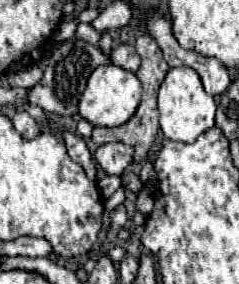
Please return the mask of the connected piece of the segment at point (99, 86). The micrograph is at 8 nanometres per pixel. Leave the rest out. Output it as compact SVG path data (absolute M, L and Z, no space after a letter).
M101 65L97 67L83 91L83 97L79 101L79 115L87 119L95 127L119 127L131 119L135 113L135 107L139 107L141 99L141 83L135 77L135 73L125 71L117 65Z

